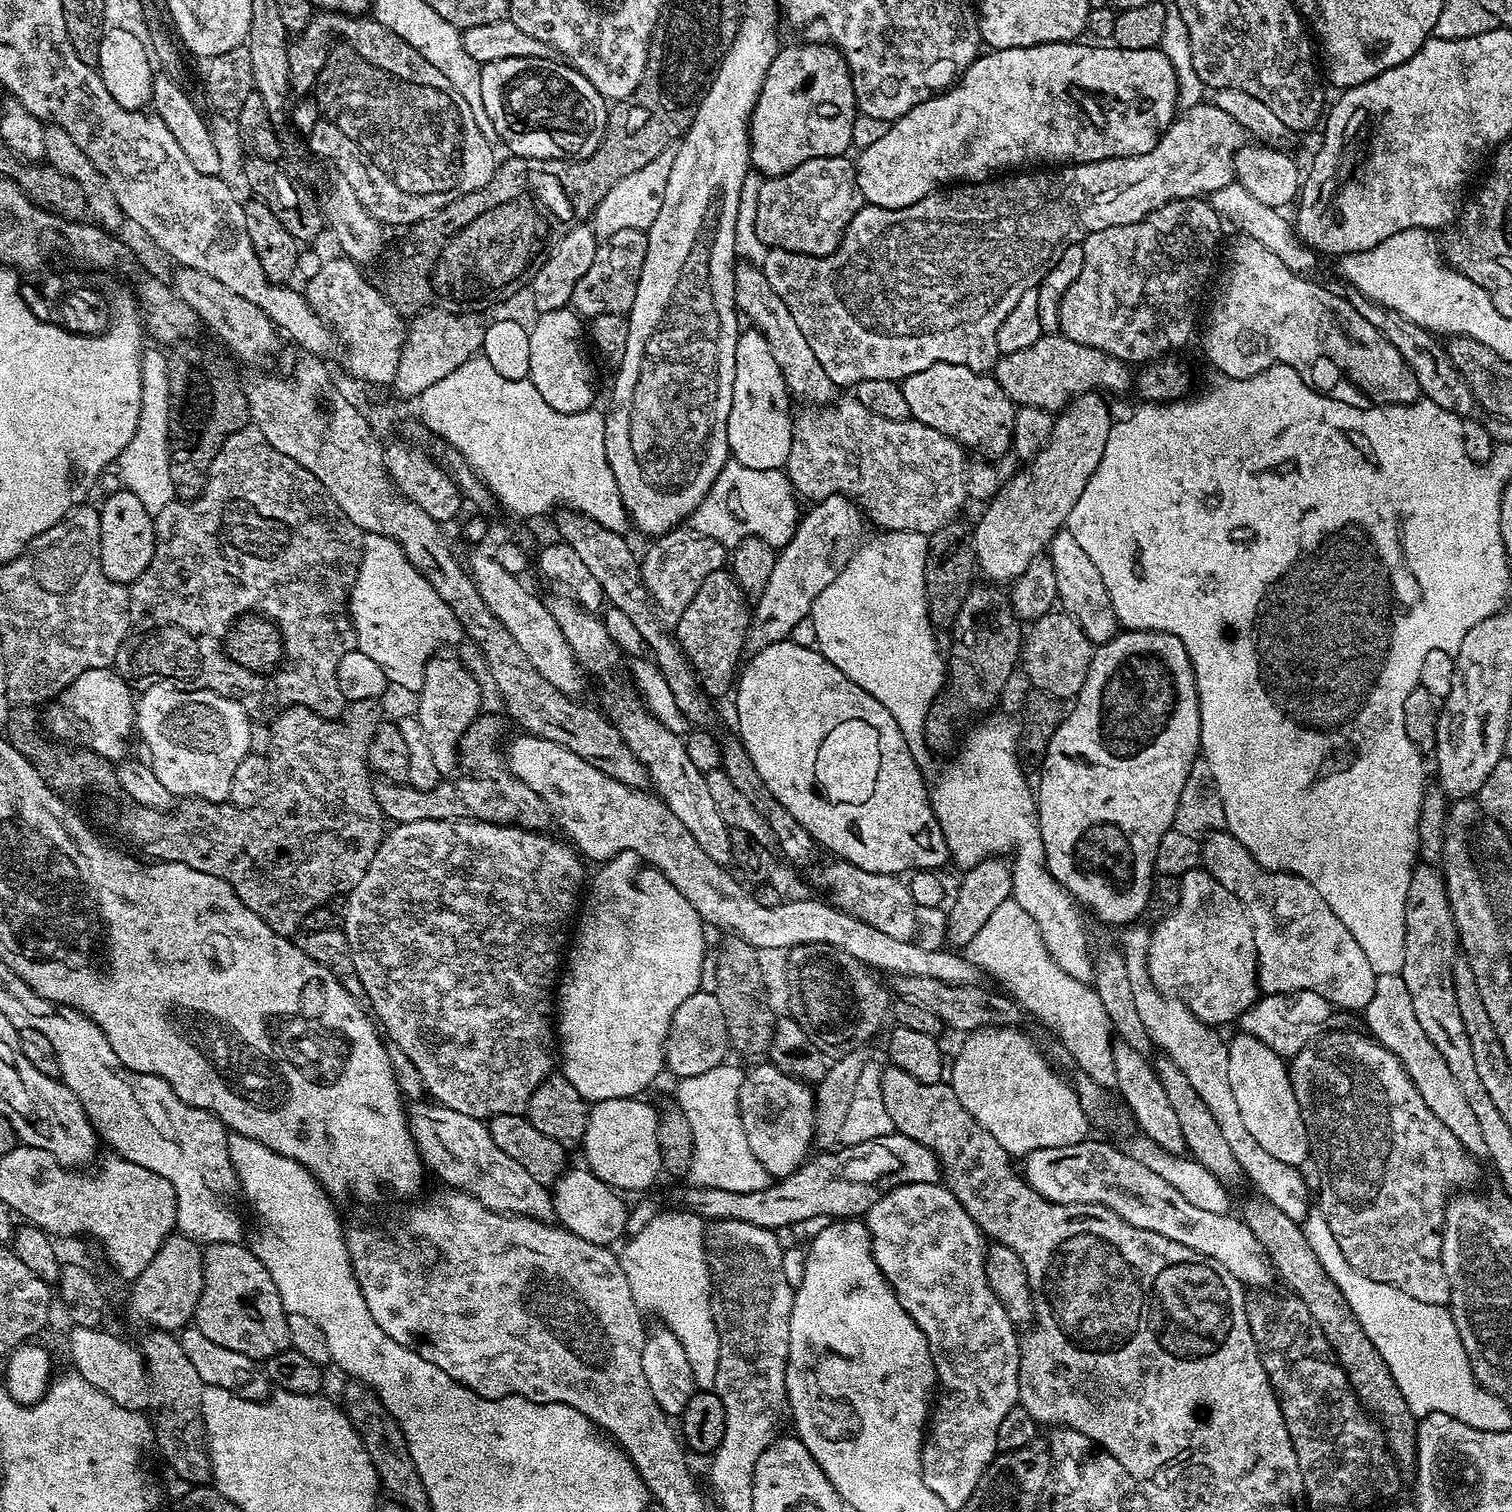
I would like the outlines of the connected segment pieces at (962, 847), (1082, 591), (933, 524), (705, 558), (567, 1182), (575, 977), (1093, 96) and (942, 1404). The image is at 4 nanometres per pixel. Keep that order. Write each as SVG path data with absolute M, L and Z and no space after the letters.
M992 714L987 717L983 722L985 724L980 724L977 728L969 727L967 729L968 737L963 740L959 745L960 756L956 756L952 760L952 764L948 764L940 773L936 776L936 785L933 783L930 788L930 795L932 797L932 809L934 814L938 818L940 823L940 829L942 834L946 838L946 846L948 847L948 854L951 863L954 865L961 864L961 869L967 870L972 868L976 864L982 862L983 860L989 858L999 857L1001 854L1008 854L1008 852L1013 848L1016 851L1016 857L1011 857L1010 867L1012 870L1012 895L1011 899L1018 902L1018 906L1022 906L1022 910L1026 910L1026 914L1030 914L1030 918L1034 918L1034 922L1038 926L1038 930L1042 934L1042 942L1046 942L1046 950L1050 950L1050 958L1054 958L1054 962L1058 962L1058 966L1062 966L1062 970L1066 970L1066 974L1070 974L1070 978L1075 980L1082 980L1085 982L1091 981L1094 976L1094 956L1092 960L1092 952L1088 949L1088 932L1084 929L1084 920L1080 917L1081 909L1078 907L1075 900L1073 900L1072 895L1067 892L1059 884L1059 882L1052 877L1050 870L1048 869L1048 855L1044 853L1044 843L1042 842L1042 834L1040 833L1040 822L1036 819L1036 797L1034 795L1033 785L1028 785L1028 780L1024 777L1024 772L1020 769L1020 760L1016 757L1016 750L1018 752L1018 728L1011 724L1004 716L996 716L997 714Z
M1061 530L1054 534L1052 543L1048 545L1046 552L1054 568L1059 607L1080 623L1082 630L1092 639L1093 645L1099 646L1105 640L1111 640L1117 635L1118 621L1112 606L1106 602L1098 567L1094 566L1086 550L1082 550L1070 531Z
M854 398L837 399L831 406L808 406L805 412L796 412L792 422L792 441L790 442L790 458L786 465L786 475L788 481L791 482L793 489L801 497L804 496L808 502L819 502L830 498L831 496L848 496L851 500L855 500L860 505L865 517L869 521L872 520L877 524L877 529L886 532L917 532L923 536L930 537L932 533L942 530L944 527L953 523L957 519L956 515L960 512L964 500L969 499L968 494L968 470L969 465L964 464L964 455L966 449L964 445L956 440L951 440L946 434L942 434L938 430L934 430L934 426L926 426L922 422L911 418L902 422L894 422L890 418L882 418L879 414L874 414L870 410L866 410L866 406L862 406L862 402L858 402Z
M690 528L672 529L657 537L641 557L642 579L648 587L653 603L658 607L662 622L675 626L681 620L683 611L690 606L691 599L698 594L698 589L707 575L723 571L730 558L729 549L714 538L698 535Z
M569 1167L564 1175L551 1185L552 1211L559 1225L567 1232L578 1234L578 1238L586 1238L586 1242L605 1246L615 1245L615 1240L625 1235L629 1214L629 1209L624 1206L625 1197L617 1189L599 1180L587 1167L579 1167Z
M620 852L614 858L603 861L599 865L596 877L591 877L586 891L582 896L582 907L578 912L578 923L574 928L574 943L566 952L566 967L558 980L558 987L554 992L554 1008L558 1015L554 1020L554 1032L558 1037L558 1060L564 1063L562 1075L582 1094L582 1098L589 1102L597 1100L609 1100L610 1098L636 1098L651 1086L656 1080L656 1075L665 1071L664 1043L670 1030L670 1022L674 1010L690 998L690 994L701 991L700 979L702 978L702 966L706 949L704 949L704 931L706 925L700 919L700 915L674 890L674 886L664 877L664 873L644 863L644 859L633 852Z
M1054 42L1053 44L1035 44L1029 48L997 48L985 51L976 57L976 61L965 72L961 72L955 85L931 96L924 103L919 103L914 110L908 111L902 118L893 121L882 136L870 143L859 158L856 158L856 181L864 196L865 203L880 208L898 209L913 205L914 202L926 198L930 193L939 191L949 184L983 183L993 174L1005 170L1020 170L1023 164L1028 166L1067 166L1070 164L1089 164L1110 158L1137 156L1154 150L1158 137L1167 132L1172 121L1178 116L1178 89L1174 66L1170 66L1170 58L1159 48L1150 50L1126 50L1115 46L1097 46L1087 42Z
M943 1183L938 1184L907 1184L898 1186L893 1192L885 1192L878 1202L866 1213L866 1223L868 1225L868 1235L872 1242L872 1256L876 1259L878 1270L882 1273L888 1284L896 1292L898 1302L914 1318L918 1330L926 1334L926 1342L930 1346L932 1361L936 1367L936 1383L938 1391L934 1396L934 1407L930 1412L930 1427L926 1432L924 1447L920 1449L922 1458L922 1476L926 1486L946 1502L949 1510L959 1510L960 1507L974 1494L982 1474L988 1469L993 1456L997 1455L996 1439L998 1438L998 1426L1002 1423L1002 1418L1006 1415L1006 1410L1017 1407L1020 1395L1018 1394L1018 1366L1020 1365L1020 1340L1018 1339L1018 1328L1010 1322L1006 1310L1002 1310L1002 1302L994 1298L994 1290L990 1290L990 1282L986 1282L986 1237L980 1231L980 1227L966 1214L962 1202L954 1198L954 1194Z

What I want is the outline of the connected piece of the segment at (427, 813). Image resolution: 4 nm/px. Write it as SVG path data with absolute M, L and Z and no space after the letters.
M481 714L464 731L459 755L465 772L456 788L452 784L441 782L435 788L423 792L410 787L407 782L377 783L376 801L385 817L396 824L423 820L485 820L491 824L515 824L533 830L547 829L547 824L550 824L548 807L538 794L534 794L534 790L530 790L530 786L523 784L501 763L502 748L499 748L499 744L500 735L504 732L505 717L500 716Z

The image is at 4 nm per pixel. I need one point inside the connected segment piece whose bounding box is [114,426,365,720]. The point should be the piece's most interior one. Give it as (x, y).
(238, 549)

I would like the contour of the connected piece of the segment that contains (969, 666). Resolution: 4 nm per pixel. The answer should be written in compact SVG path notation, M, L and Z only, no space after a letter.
M973 586L969 590L950 627L952 656L950 652L946 660L944 691L936 697L924 727L924 739L929 749L946 751L952 743L957 743L956 731L960 727L963 729L971 716L983 717L991 713L995 709L992 707L999 702L1012 671L1015 668L1017 671L1021 663L1025 629L1012 609L1009 593L1000 586L988 587L992 588Z

